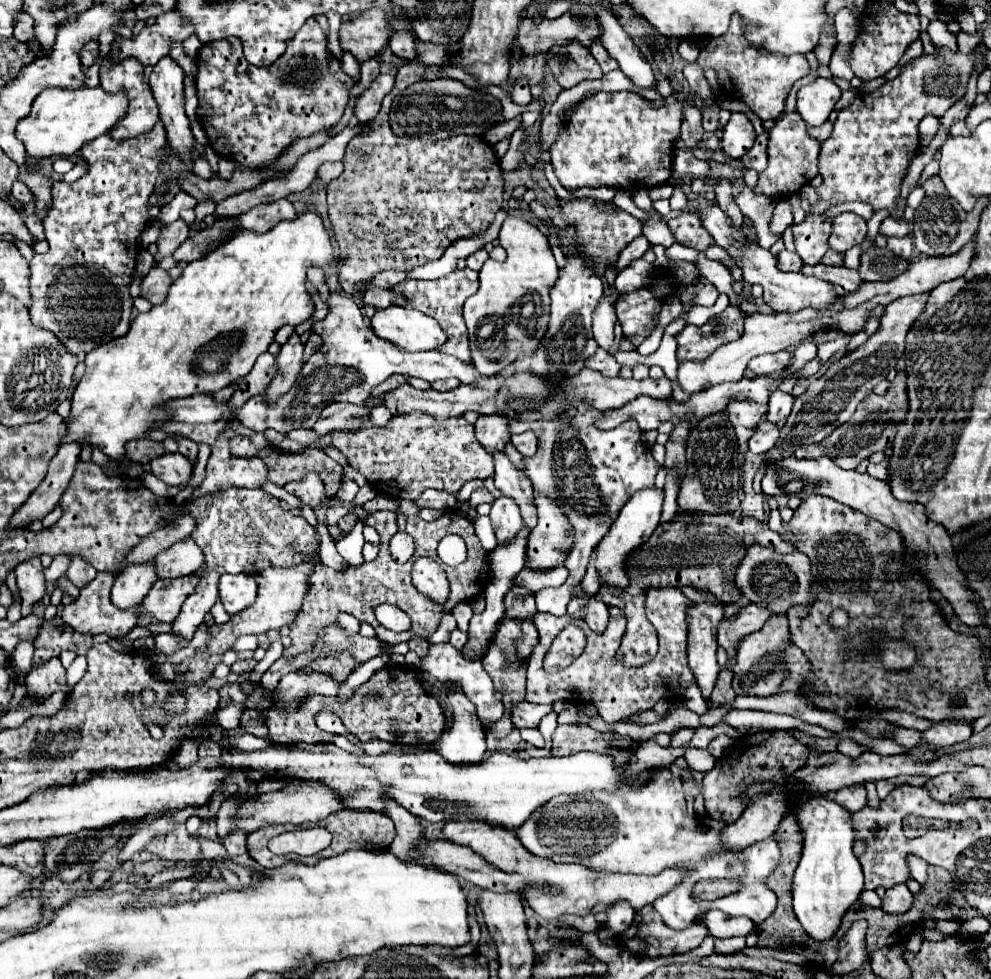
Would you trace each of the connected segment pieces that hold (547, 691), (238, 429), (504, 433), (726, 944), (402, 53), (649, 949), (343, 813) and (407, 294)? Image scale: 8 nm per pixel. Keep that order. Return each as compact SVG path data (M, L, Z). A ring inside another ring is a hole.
M651 588L647 592L645 612L647 620L655 626L659 634L659 652L657 656L639 668L629 668L619 664L615 658L621 638L625 634L625 616L621 608L609 608L611 620L605 634L595 634L583 620L575 620L567 616L553 616L553 614L535 614L533 622L539 632L539 644L533 650L533 656L527 662L527 702L533 704L553 704L557 700L573 702L573 704L595 704L599 708L599 716L605 722L619 722L627 716L651 710L655 702L669 700L681 702L685 698L685 688L695 682L693 672L687 666L687 622L685 622L687 598L677 588ZM567 626L579 626L587 636L587 646L583 654L573 660L571 666L549 674L543 670L543 656L549 650L551 642L557 634Z
M233 422L229 430L225 430L221 434L221 438L213 444L213 450L211 450L211 456L209 456L209 462L207 462L207 476L203 480L203 486L199 490L195 490L193 496L205 496L205 494L211 494L211 492L219 492L219 490L227 490L227 488L259 488L261 482L267 478L267 466L263 464L263 460L259 458L237 458L231 454L231 448L229 448L229 440L233 436L249 436L251 442L257 442L257 448L265 448L267 446L267 440L261 432L253 432L253 430L247 430L243 428L239 422Z
M481 416L475 424L475 434L477 440L481 442L481 446L489 452L503 452L505 444L511 440L509 428L507 428L509 420L503 420L503 416Z
M727 938L727 940L715 940L715 952L717 954L733 954L745 948L745 938Z
M401 30L401 32L393 32L391 36L391 44L389 44L391 52L403 60L417 60L419 56L415 54L415 36L409 30Z
M645 906L637 912L637 926L633 940L625 940L625 946L647 958L673 956L679 952L689 952L697 948L707 936L707 928L701 920L693 922L693 926L685 930L673 930L663 924L661 916L653 906Z
M339 810L331 816L327 816L323 822L315 822L313 826L323 826L327 828L331 834L333 834L333 840L331 840L331 846L325 850L325 856L311 856L311 858L303 858L303 856L281 856L277 860L285 860L285 858L297 858L299 864L307 864L307 866L313 866L317 864L321 858L331 858L331 856L337 856L337 854L343 854L347 850L389 850L393 838L395 838L395 826L393 826L393 820L387 818L385 814L381 812L357 812L357 810Z
M455 268L451 274L437 278L437 280L413 280L407 278L403 282L399 282L393 290L399 294L395 304L403 306L403 308L413 308L419 310L431 318L435 318L439 322L439 326L443 328L443 332L447 334L447 342L439 348L439 352L449 354L449 356L457 356L461 362L469 364L471 356L469 356L469 342L467 342L467 326L463 322L463 302L475 294L479 288L479 280L477 280L477 272L473 272L471 268Z

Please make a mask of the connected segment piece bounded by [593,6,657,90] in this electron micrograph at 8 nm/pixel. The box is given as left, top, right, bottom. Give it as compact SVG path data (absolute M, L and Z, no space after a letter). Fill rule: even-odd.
M593 6L599 24L603 26L603 40L599 40L611 58L619 62L621 72L639 88L651 88L657 90L657 78L651 68L651 64L645 60L645 56L639 52L639 48L633 44L625 28L619 24L619 20L605 8Z

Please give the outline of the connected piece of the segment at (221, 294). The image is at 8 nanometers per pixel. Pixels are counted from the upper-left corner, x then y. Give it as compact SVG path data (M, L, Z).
M309 210L299 214L299 218L295 218L293 222L279 222L267 234L239 230L233 238L225 240L205 258L187 264L183 276L173 282L169 296L161 306L153 306L149 314L139 314L131 322L131 328L125 336L101 344L99 348L87 354L87 372L73 392L71 418L65 420L67 434L61 438L59 446L77 442L79 446L87 444L89 448L99 448L105 456L117 462L119 472L135 478L143 476L141 464L131 462L129 466L123 466L125 444L129 440L145 438L151 430L159 428L159 424L163 424L169 418L169 412L157 410L157 406L163 406L175 398L191 396L195 392L219 392L221 388L251 372L257 356L267 352L269 344L275 340L275 334L281 326L299 326L301 322L309 320L309 316L315 310L313 300L305 290L305 274L309 266L323 268L325 272L333 272L337 268L323 220Z

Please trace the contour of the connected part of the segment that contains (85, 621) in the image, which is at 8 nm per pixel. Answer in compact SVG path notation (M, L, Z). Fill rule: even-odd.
M99 572L97 578L89 586L81 588L81 596L73 604L63 608L61 620L81 634L107 634L111 638L123 638L131 628L135 628L137 618L135 618L135 608L119 610L111 604L109 592L113 586L113 578L115 576L111 572Z

